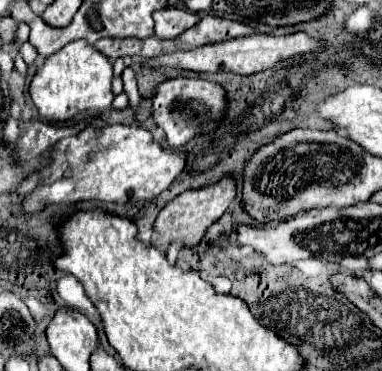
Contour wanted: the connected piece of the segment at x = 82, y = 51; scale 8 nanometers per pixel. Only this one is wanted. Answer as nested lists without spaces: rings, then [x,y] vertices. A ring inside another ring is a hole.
[[[80,39],[80,41],[72,41],[64,45],[58,53],[50,55],[44,61],[42,69],[36,71],[34,79],[30,81],[28,91],[42,119],[64,123],[64,121],[76,119],[78,115],[106,111],[114,99],[110,83],[112,83],[110,61],[102,57],[102,53],[98,53],[84,39]]]

